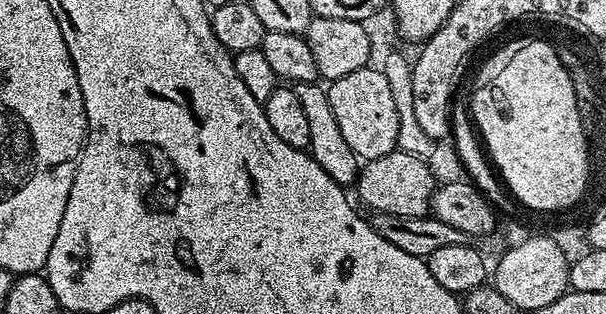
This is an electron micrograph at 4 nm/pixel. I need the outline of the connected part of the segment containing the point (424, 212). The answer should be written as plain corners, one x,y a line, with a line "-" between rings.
399,149
388,152
388,156
369,159
359,169
356,179
357,201
362,201
367,211
376,214
425,218
430,214
430,201
435,189
436,181
429,161

